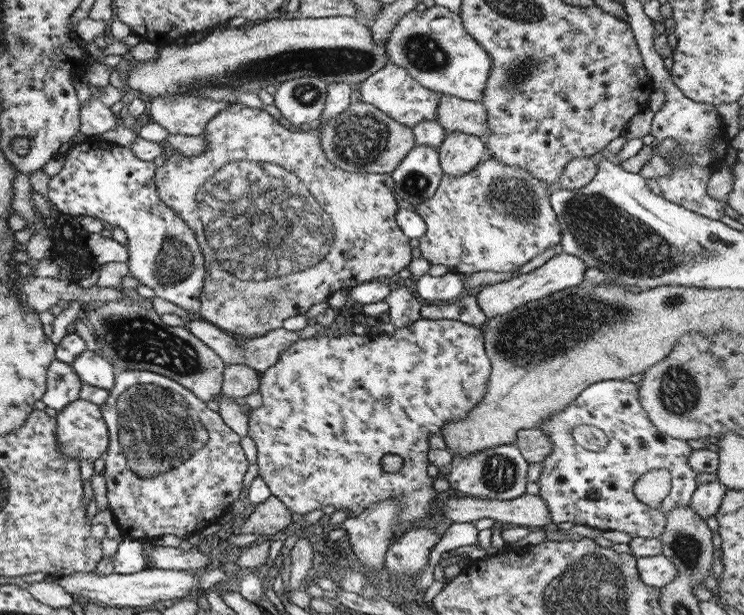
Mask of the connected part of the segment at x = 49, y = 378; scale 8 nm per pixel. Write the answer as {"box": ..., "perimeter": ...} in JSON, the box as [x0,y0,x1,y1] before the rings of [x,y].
{"box":[41,359,83,411],"perimeter":[[[54,359],[46,373],[46,392],[41,400],[57,411],[79,399],[83,382],[71,364]]]}

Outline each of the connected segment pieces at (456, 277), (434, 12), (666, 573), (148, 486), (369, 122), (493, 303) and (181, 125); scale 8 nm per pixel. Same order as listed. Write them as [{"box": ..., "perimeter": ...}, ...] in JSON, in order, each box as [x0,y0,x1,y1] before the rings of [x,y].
[{"box":[414,272,466,301],"perimeter":[[[447,272],[443,276],[432,276],[429,273],[420,277],[414,285],[416,294],[429,301],[450,301],[459,299],[464,287],[466,274]]]},{"box":[386,7,493,102],"perimeter":[[[447,7],[427,8],[424,12],[412,10],[396,24],[386,42],[387,54],[390,61],[406,70],[424,88],[442,95],[449,95],[462,100],[481,102],[484,99],[485,89],[491,76],[493,61],[484,48],[464,29],[461,16],[453,14]]]},{"box":[637,555,677,589],"perimeter":[[[663,555],[638,557],[637,570],[644,584],[658,589],[677,577],[675,565]]]},{"box":[100,370,249,541],"perimeter":[[[148,370],[116,371],[114,386],[112,386],[112,390],[104,404],[100,405],[100,410],[109,430],[109,444],[108,450],[106,450],[106,457],[104,457],[105,469],[103,470],[103,476],[108,486],[109,510],[112,512],[112,517],[117,523],[121,535],[125,539],[140,541],[156,540],[164,536],[176,536],[183,540],[218,523],[220,518],[228,512],[231,505],[239,499],[239,494],[243,487],[242,478],[244,478],[248,470],[249,463],[240,445],[241,436],[236,434],[222,420],[218,411],[216,412],[208,408],[203,400],[200,400],[193,392],[178,384],[178,382]]]},{"box":[317,100,417,175],"perimeter":[[[361,100],[351,103],[344,112],[317,128],[320,129],[321,148],[327,160],[348,172],[390,175],[408,152],[417,146],[410,127],[392,120],[378,108]]]},{"box":[476,252,587,318],"perimeter":[[[563,252],[550,258],[550,260],[542,264],[542,266],[527,274],[518,275],[517,277],[512,277],[508,281],[486,285],[478,289],[476,293],[478,305],[486,318],[504,315],[508,312],[512,312],[512,310],[516,308],[524,307],[532,300],[539,300],[546,295],[551,295],[570,287],[581,289],[584,278],[586,278],[587,269],[584,260]]]},{"box":[150,94,230,136],"perimeter":[[[174,94],[173,96],[158,96],[150,104],[150,114],[155,123],[163,126],[170,135],[196,136],[204,134],[208,122],[212,120],[218,112],[226,110],[230,102],[213,101],[196,94]]]}]

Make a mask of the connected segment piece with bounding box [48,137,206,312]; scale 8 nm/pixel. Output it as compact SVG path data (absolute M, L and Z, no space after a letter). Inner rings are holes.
M87 137L85 141L74 145L62 159L64 160L64 166L62 166L62 169L58 174L50 177L48 182L48 198L50 198L62 213L66 213L72 217L79 214L82 214L82 216L92 216L92 218L98 218L102 222L108 222L108 224L111 224L113 227L118 226L120 230L124 230L127 236L127 243L125 246L128 249L128 253L130 253L130 258L126 260L126 263L128 263L128 275L135 277L141 284L151 288L154 293L156 293L156 297L160 297L168 302L173 302L184 310L198 312L201 305L200 296L203 290L204 277L206 276L205 258L200 250L194 231L186 224L186 221L184 221L183 218L180 218L180 215L172 211L172 209L160 199L155 181L155 174L158 168L155 166L154 162L141 160L134 155L131 148L118 146L112 142L105 142L104 140L98 139L98 137Z

